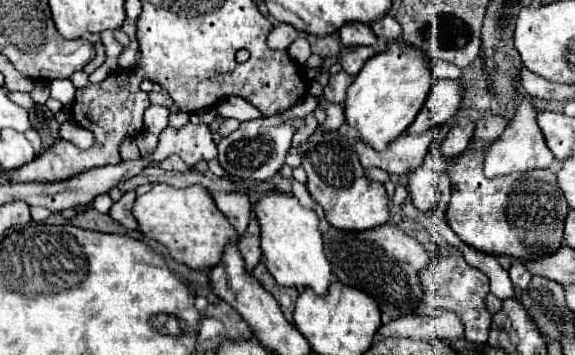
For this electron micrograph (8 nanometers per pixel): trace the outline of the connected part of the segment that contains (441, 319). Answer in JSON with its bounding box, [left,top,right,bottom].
[377,311,463,339]

